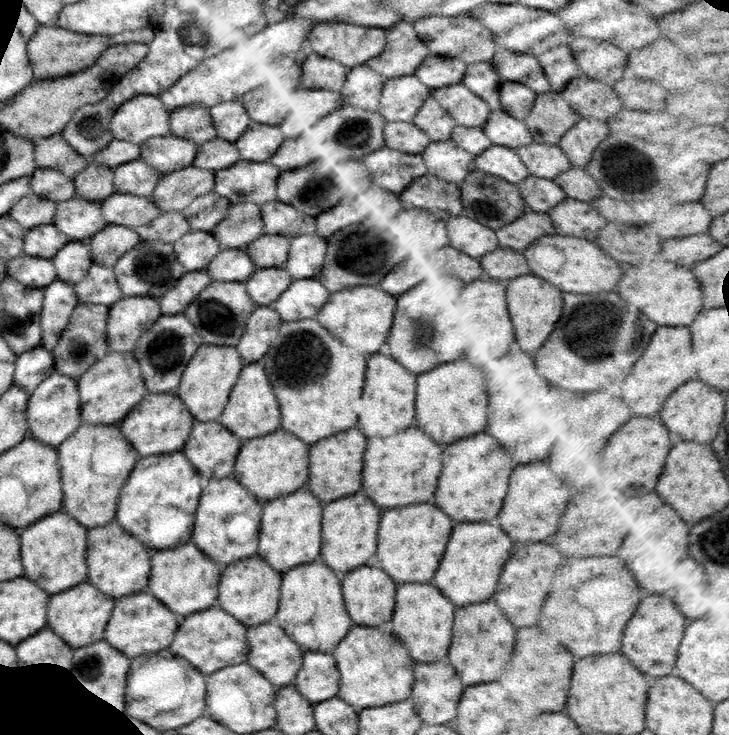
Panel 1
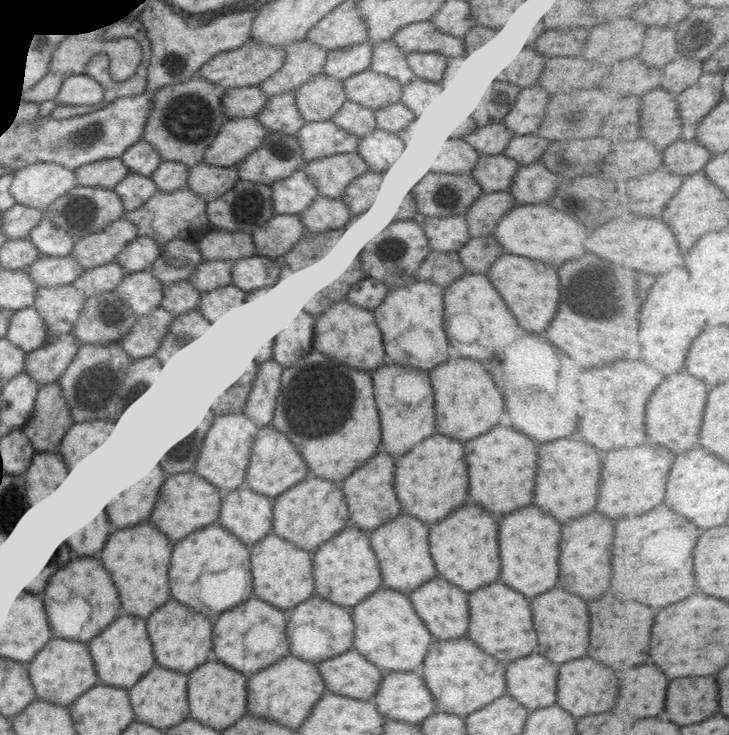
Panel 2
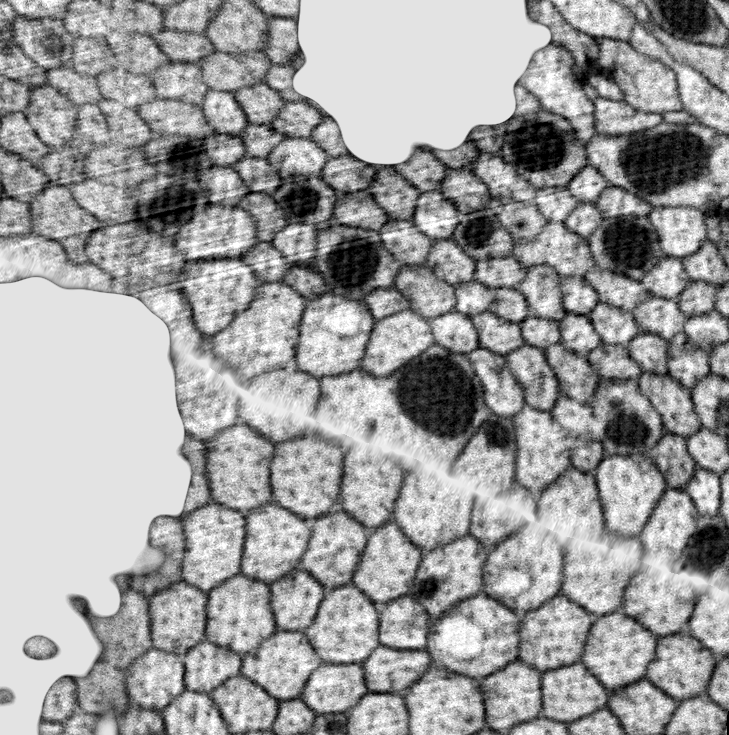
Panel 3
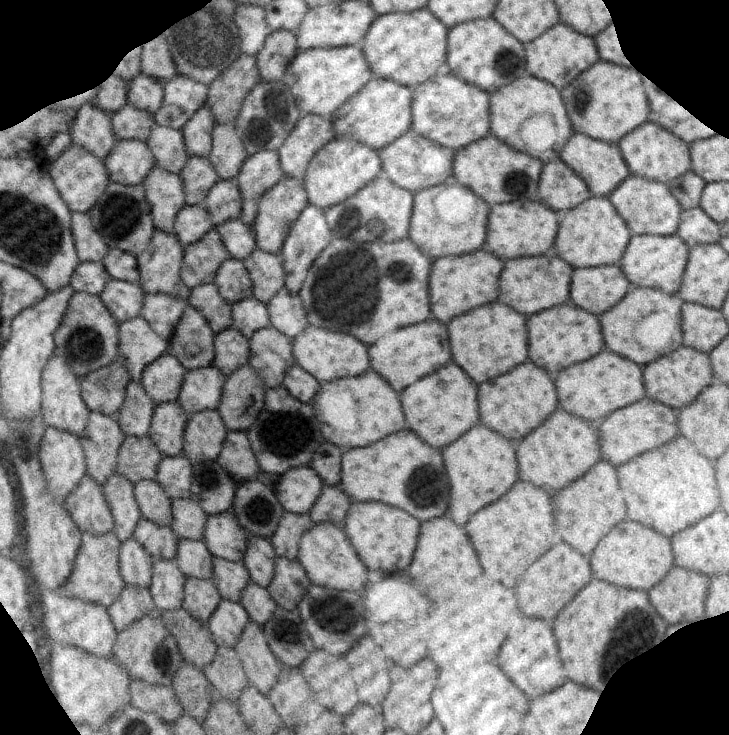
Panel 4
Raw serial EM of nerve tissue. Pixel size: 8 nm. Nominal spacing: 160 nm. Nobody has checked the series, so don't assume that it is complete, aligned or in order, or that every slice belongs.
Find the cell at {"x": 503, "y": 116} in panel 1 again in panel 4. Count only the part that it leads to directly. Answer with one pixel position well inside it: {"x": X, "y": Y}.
{"x": 194, "y": 558}

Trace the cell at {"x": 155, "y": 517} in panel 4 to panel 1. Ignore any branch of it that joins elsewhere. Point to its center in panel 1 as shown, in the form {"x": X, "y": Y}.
{"x": 464, "y": 108}

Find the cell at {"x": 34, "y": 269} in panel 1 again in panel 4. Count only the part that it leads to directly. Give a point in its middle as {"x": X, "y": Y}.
{"x": 205, "y": 42}

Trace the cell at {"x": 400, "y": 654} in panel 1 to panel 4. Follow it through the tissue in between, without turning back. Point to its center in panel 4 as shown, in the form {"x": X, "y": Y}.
{"x": 650, "y": 260}

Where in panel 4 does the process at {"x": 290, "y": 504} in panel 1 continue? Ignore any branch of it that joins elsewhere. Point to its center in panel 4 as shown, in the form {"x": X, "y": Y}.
{"x": 527, "y": 227}

